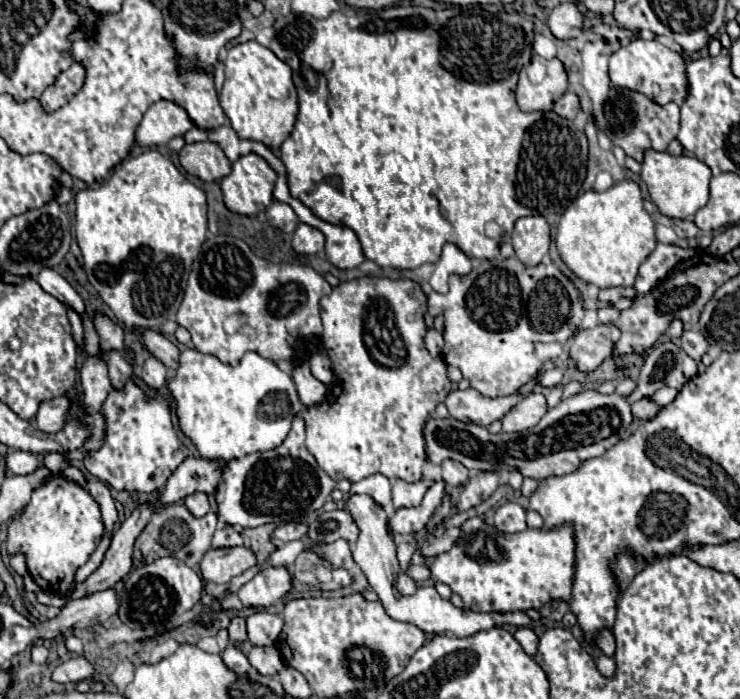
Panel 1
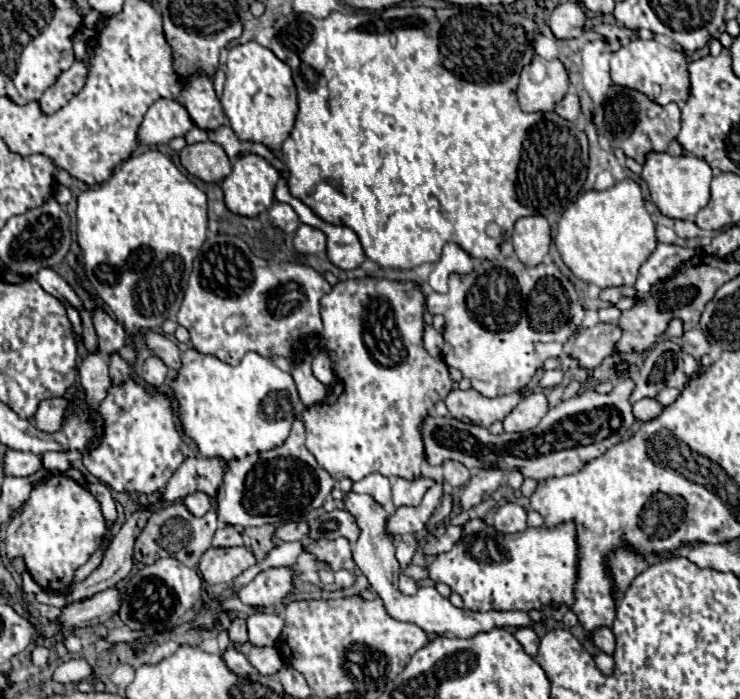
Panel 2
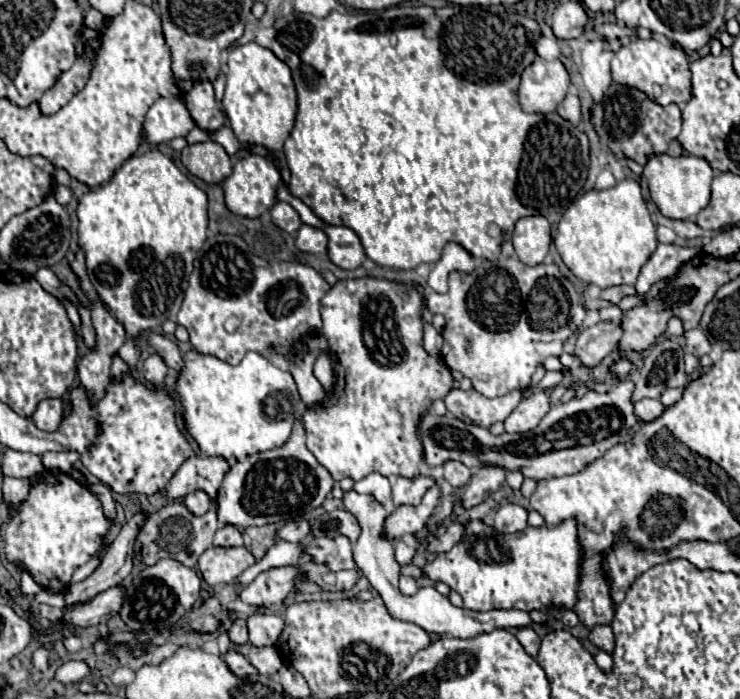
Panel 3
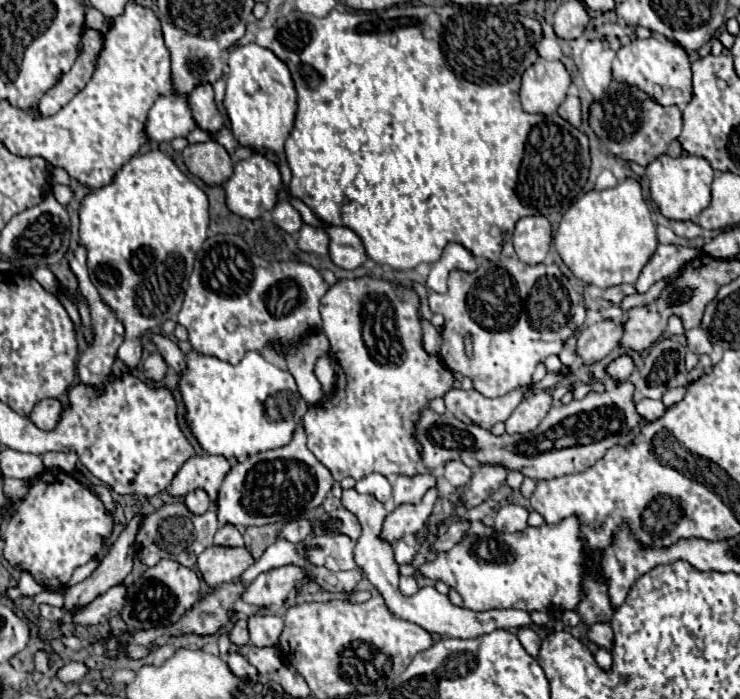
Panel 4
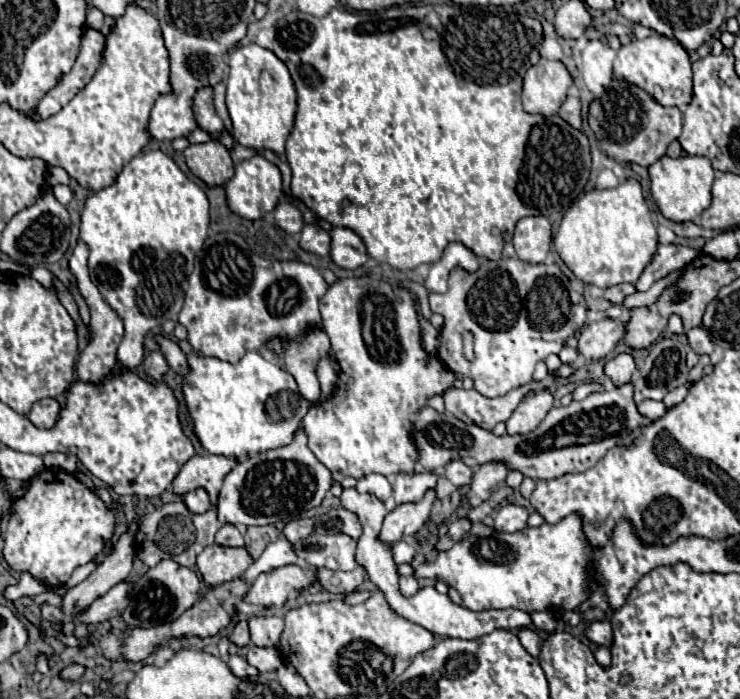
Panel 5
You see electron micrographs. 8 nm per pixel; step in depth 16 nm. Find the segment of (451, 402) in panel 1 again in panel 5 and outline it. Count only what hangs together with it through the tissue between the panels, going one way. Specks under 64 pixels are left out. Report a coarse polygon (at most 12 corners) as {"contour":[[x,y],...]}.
{"contour":[[549,372],[500,398],[450,388],[446,410],[466,424],[488,431],[506,422],[530,390],[556,382]]}

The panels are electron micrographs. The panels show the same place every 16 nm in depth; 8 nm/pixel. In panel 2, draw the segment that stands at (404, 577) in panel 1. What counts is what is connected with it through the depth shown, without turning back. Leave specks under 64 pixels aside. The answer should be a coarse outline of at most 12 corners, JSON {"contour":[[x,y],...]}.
{"contour":[[400,574],[398,590],[416,594],[418,584],[410,576]]}

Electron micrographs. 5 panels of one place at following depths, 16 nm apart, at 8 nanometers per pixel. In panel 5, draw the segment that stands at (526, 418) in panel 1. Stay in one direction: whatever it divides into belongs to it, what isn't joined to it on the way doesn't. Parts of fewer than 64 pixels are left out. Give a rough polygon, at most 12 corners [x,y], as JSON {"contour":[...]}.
{"contour":[[548,390],[530,392],[506,420],[508,434],[532,432],[552,406]]}

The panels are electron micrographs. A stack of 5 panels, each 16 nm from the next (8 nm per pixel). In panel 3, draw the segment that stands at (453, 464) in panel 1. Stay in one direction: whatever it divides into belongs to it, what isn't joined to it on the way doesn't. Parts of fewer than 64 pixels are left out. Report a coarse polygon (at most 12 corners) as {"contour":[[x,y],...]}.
{"contour":[[444,462],[444,478],[454,488],[462,488],[470,480],[464,464]]}

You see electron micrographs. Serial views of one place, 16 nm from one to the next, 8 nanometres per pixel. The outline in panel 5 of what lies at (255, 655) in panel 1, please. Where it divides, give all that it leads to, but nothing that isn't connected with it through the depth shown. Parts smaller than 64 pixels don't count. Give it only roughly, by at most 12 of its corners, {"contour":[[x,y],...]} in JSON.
{"contour":[[250,646],[246,660],[260,674],[276,672],[282,656],[276,648]]}

